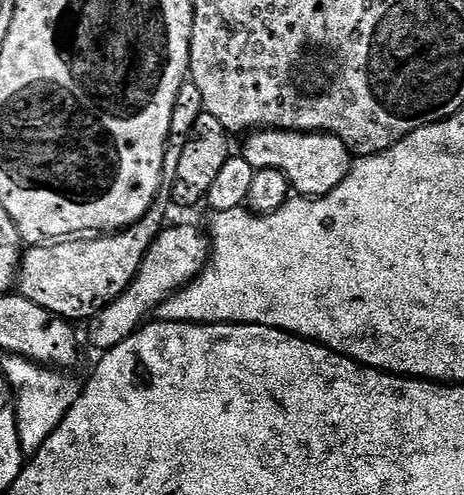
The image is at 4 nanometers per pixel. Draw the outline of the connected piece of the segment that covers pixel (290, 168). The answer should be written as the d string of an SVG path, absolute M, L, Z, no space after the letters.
M270 129L249 132L243 141L242 156L246 163L250 163L250 167L282 171L293 190L302 197L324 197L352 172L354 155L346 143L342 143L342 139L329 133L295 133L285 129Z

